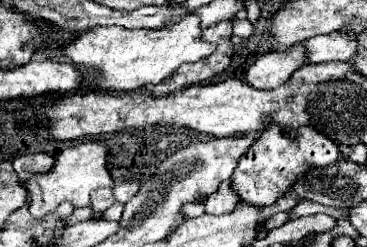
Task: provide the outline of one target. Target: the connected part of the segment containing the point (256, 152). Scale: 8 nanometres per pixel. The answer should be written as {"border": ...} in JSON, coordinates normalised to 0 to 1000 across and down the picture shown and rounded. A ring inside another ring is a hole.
{"border":[[[719,518],[708,559],[676,599],[676,615],[654,640],[649,672],[632,704],[632,761],[654,810],[698,834],[747,826],[763,794],[790,777],[796,745],[834,696],[839,664],[888,672],[921,648],[926,607],[910,567],[894,567],[877,534],[856,518],[817,518],[807,551],[768,551],[763,518]]]}

